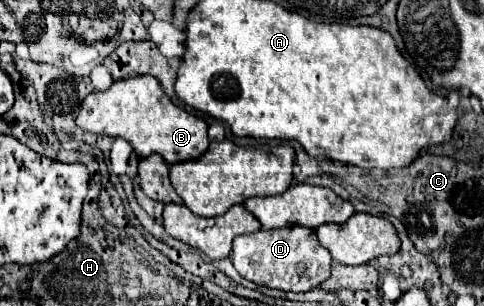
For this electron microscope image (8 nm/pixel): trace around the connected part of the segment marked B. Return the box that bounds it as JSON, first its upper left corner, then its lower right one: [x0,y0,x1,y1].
[77,75,209,165]

